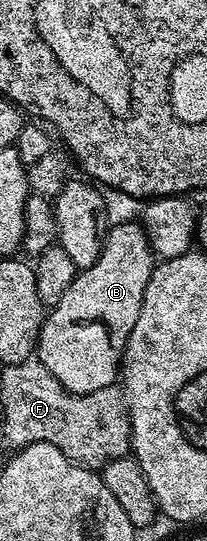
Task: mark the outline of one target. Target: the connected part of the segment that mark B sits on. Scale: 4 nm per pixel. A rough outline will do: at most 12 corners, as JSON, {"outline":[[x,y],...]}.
{"outline":[[139,222],[45,314],[36,355],[70,393],[117,382],[153,266]]}

